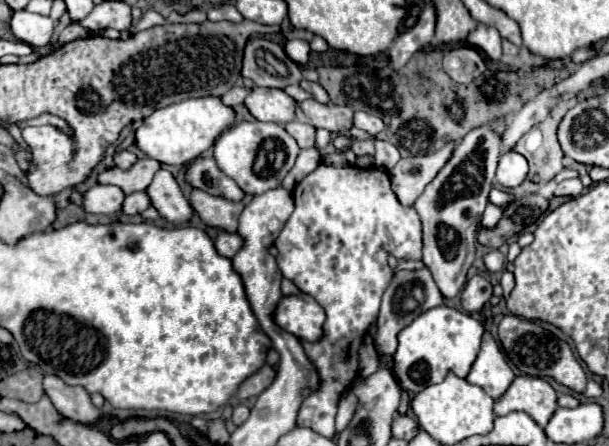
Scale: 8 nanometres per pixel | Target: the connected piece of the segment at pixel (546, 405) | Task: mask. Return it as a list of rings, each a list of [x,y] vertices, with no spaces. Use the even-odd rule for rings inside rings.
[[[515,377],[509,389],[495,401],[493,413],[507,415],[513,411],[527,413],[539,427],[545,427],[557,409],[555,389],[539,377]]]

